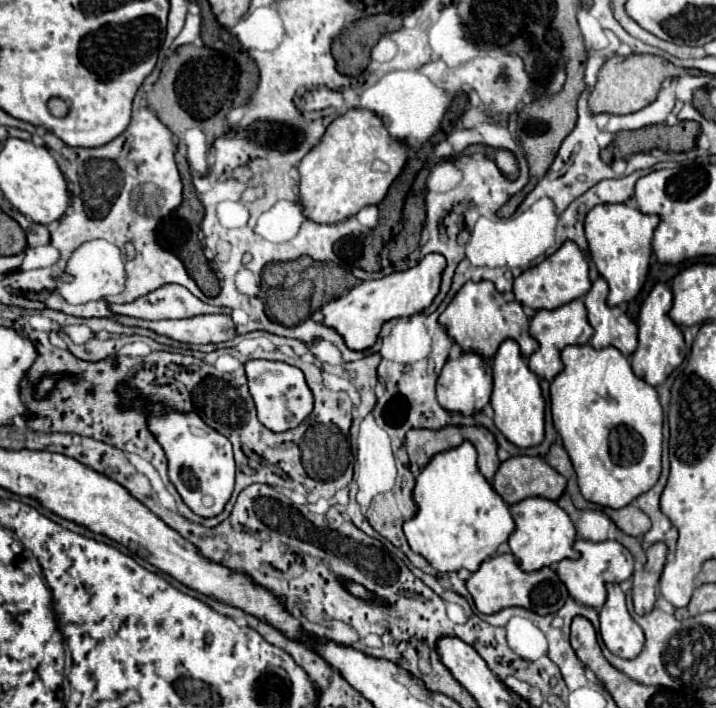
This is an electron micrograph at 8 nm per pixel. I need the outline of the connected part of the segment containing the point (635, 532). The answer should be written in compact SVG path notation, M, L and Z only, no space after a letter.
M635 502L627 504L619 510L613 510L613 508L603 508L603 510L617 524L617 528L629 536L641 536L641 534L645 534L645 530L649 530L649 518L645 518L645 514L641 514L641 508Z

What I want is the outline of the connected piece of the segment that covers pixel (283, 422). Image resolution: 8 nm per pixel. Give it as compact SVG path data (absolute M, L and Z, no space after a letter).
M249 360L245 364L249 392L257 406L257 416L263 426L273 432L285 432L299 426L313 410L313 394L305 384L305 376L299 368L289 366L285 362L269 362L269 360Z

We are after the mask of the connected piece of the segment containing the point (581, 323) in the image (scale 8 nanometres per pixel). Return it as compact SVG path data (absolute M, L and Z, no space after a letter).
M573 300L555 310L537 310L531 320L531 334L539 342L539 350L529 356L529 368L545 380L553 380L561 370L561 350L569 344L587 344L593 336L593 326L587 320L587 308L583 300Z

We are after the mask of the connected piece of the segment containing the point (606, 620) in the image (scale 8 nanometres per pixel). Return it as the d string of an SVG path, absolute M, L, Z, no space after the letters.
M607 584L607 602L599 612L599 634L607 650L619 658L635 658L645 644L645 634L627 612L619 584Z

